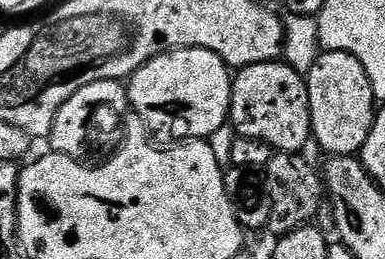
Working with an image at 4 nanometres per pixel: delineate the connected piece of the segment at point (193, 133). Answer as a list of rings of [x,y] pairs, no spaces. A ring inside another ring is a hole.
[[[179,48],[165,52],[162,56],[148,60],[127,80],[127,104],[138,118],[145,121],[150,129],[181,128],[185,124],[186,137],[189,140],[213,138],[209,136],[215,135],[224,124],[226,127],[232,93],[233,76],[229,65],[219,58],[219,54],[206,48]]]

